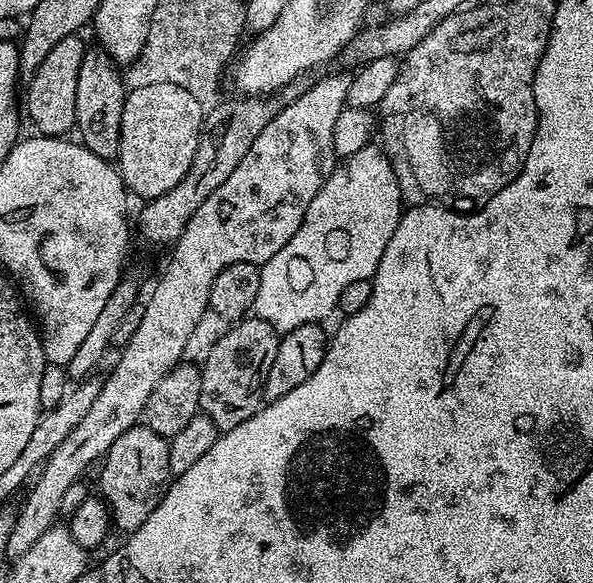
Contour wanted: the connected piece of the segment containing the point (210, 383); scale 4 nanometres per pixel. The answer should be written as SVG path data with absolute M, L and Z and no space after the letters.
M244 316L234 323L232 330L227 330L211 346L207 359L201 362L201 396L199 408L202 414L209 416L219 431L232 430L237 424L245 424L249 416L253 416L264 405L263 389L269 376L269 368L273 368L273 359L277 356L281 335L265 320L254 316Z

